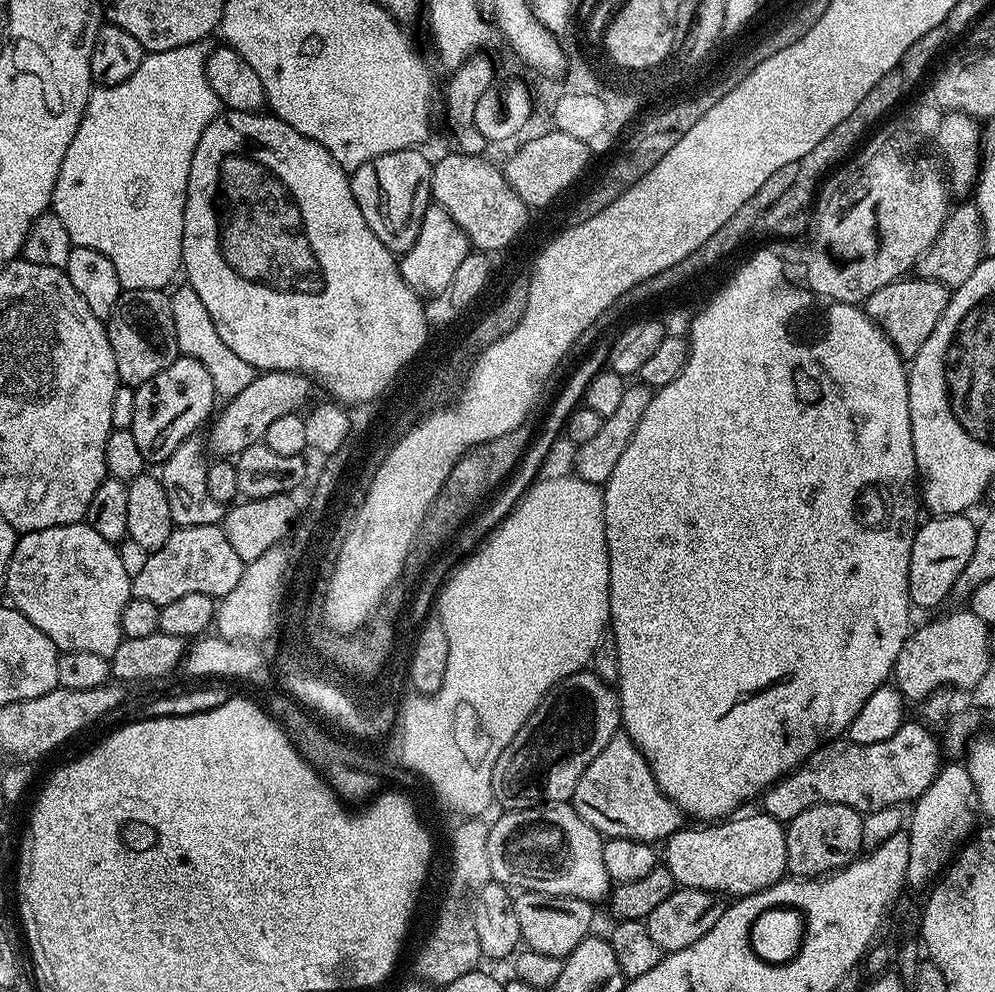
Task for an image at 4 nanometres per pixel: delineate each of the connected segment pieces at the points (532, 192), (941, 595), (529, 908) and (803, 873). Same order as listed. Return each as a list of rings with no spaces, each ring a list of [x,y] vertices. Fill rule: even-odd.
[[[549,130],[526,141],[508,161],[503,162],[503,173],[509,186],[529,209],[544,208],[551,200],[558,199],[583,174],[588,164],[588,148],[585,141]]]
[[[964,514],[937,516],[917,527],[908,575],[908,597],[917,609],[936,608],[948,595],[953,595],[962,570],[966,570],[966,562],[970,562],[970,554],[974,554],[977,525],[968,518]]]
[[[521,891],[514,899],[513,908],[514,915],[518,918],[521,941],[538,954],[567,958],[576,949],[578,942],[586,939],[593,931],[593,905],[587,900],[579,900],[573,896],[547,896]]]
[[[819,804],[810,806],[798,814],[798,818],[787,821],[786,866],[796,878],[819,878],[845,868],[849,862],[861,855],[865,847],[862,842],[864,816],[850,806]]]

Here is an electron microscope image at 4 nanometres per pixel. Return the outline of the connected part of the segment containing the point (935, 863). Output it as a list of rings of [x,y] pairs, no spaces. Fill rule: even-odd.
[[[945,763],[934,782],[923,792],[917,801],[913,803],[910,826],[907,827],[907,834],[910,838],[909,861],[907,862],[907,887],[914,890],[925,891],[929,889],[935,880],[947,869],[948,864],[955,857],[957,850],[964,841],[967,841],[975,831],[976,816],[979,817],[979,796],[973,779],[970,778],[967,765]]]

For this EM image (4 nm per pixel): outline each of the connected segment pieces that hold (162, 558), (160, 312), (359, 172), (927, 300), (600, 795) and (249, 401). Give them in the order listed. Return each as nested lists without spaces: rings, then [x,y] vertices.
[[[220,524],[173,527],[170,538],[166,538],[166,546],[147,553],[143,558],[144,565],[137,572],[135,569],[132,576],[132,594],[135,598],[154,602],[160,609],[186,594],[206,594],[213,598],[230,594],[230,590],[238,586],[238,578],[242,578],[246,563],[238,558]]]
[[[159,288],[121,291],[120,301],[106,321],[121,385],[137,389],[141,384],[162,374],[162,370],[166,370],[170,362],[182,355],[178,346],[178,334],[174,334],[174,310],[170,310],[171,301],[171,295]]]
[[[419,147],[382,154],[351,173],[352,193],[362,210],[362,218],[394,254],[403,254],[414,246],[422,218],[433,199],[431,176],[433,161],[420,153]]]
[[[901,278],[882,286],[882,290],[874,290],[874,294],[870,294],[870,298],[864,301],[864,309],[869,318],[884,331],[901,357],[911,358],[918,354],[918,350],[922,350],[922,342],[934,334],[949,299],[950,290],[938,282]]]
[[[621,730],[602,746],[598,758],[586,766],[570,801],[578,815],[604,838],[626,838],[655,845],[680,831],[686,817],[672,800],[666,798],[652,774],[652,767]]]
[[[261,371],[254,378],[254,382],[250,382],[250,386],[242,390],[242,394],[238,394],[223,405],[224,413],[216,424],[212,444],[210,440],[211,451],[213,453],[216,451],[215,455],[220,458],[235,458],[242,450],[261,443],[266,430],[270,430],[270,426],[278,418],[291,412],[299,413],[309,403],[308,395],[312,392],[311,387],[313,388],[313,385],[309,377],[299,372]]]

